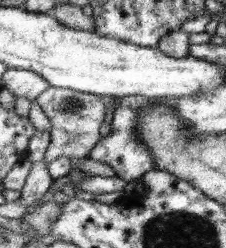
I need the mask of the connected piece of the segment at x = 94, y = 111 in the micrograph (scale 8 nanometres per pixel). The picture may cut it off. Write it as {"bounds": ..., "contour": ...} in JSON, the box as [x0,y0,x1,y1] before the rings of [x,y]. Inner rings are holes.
{"bounds":[35,85,106,164],"contour":[[[49,85],[35,101],[51,123],[50,145],[46,149],[43,162],[49,164],[57,157],[68,157],[71,160],[88,157],[96,143],[102,138],[100,127],[106,117],[106,98],[102,95]]]}

